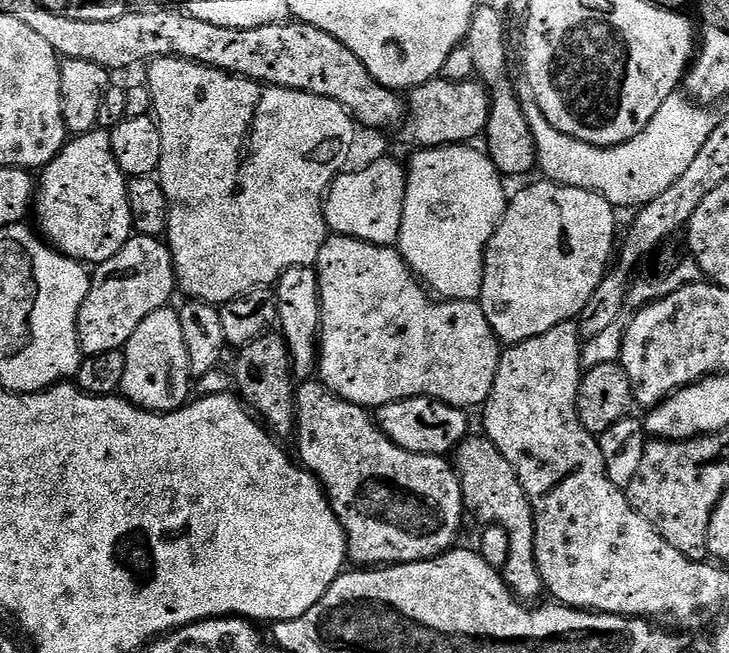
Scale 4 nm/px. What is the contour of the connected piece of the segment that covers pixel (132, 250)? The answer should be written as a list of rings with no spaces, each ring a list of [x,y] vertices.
[[[133,235],[132,239],[114,254],[106,262],[95,265],[94,271],[90,276],[92,285],[86,294],[86,302],[82,302],[82,310],[78,310],[78,342],[80,351],[84,356],[93,356],[94,354],[106,354],[107,352],[118,352],[123,349],[125,342],[154,314],[154,310],[169,307],[172,291],[177,291],[176,267],[172,261],[172,252],[163,239],[155,236]]]

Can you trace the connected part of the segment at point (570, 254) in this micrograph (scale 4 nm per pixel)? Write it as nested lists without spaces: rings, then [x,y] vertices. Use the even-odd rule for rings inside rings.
[[[541,183],[522,189],[513,200],[511,197],[507,201],[500,225],[484,249],[484,277],[478,303],[496,339],[508,346],[538,338],[538,334],[546,334],[554,326],[575,321],[603,282],[618,244],[617,213],[609,200],[590,190]]]

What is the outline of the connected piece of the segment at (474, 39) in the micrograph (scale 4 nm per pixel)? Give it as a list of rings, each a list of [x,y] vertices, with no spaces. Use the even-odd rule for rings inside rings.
[[[477,7],[470,22],[466,47],[470,54],[474,54],[476,76],[492,97],[490,118],[482,133],[483,139],[488,139],[486,154],[500,171],[501,177],[509,178],[508,176],[520,176],[523,172],[533,171],[537,167],[537,161],[534,138],[531,137],[530,126],[527,125],[525,114],[522,114],[512,85],[510,65],[508,66],[508,32],[504,29],[504,16],[505,13],[499,8]]]

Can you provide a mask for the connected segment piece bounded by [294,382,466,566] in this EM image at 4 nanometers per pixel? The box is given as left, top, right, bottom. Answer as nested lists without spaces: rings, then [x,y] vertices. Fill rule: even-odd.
[[[319,382],[304,384],[301,388],[299,385],[294,395],[294,425],[300,439],[299,459],[303,467],[320,481],[332,513],[348,539],[348,556],[351,563],[352,560],[356,563],[353,565],[416,564],[420,560],[443,556],[457,543],[460,523],[466,517],[464,495],[455,467],[449,461],[447,464],[444,456],[423,456],[402,450],[380,429],[369,409],[346,402]]]

